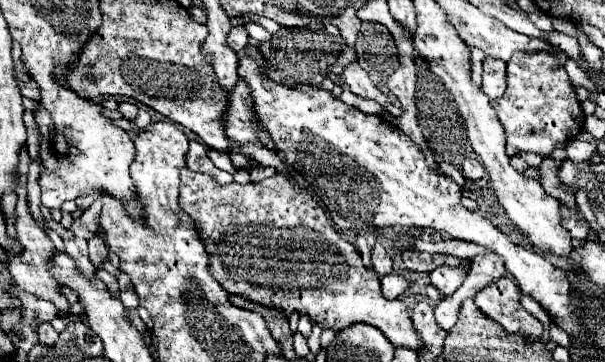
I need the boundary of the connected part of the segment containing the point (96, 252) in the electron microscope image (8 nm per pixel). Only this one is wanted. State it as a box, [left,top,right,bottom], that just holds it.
[89,236,115,274]

